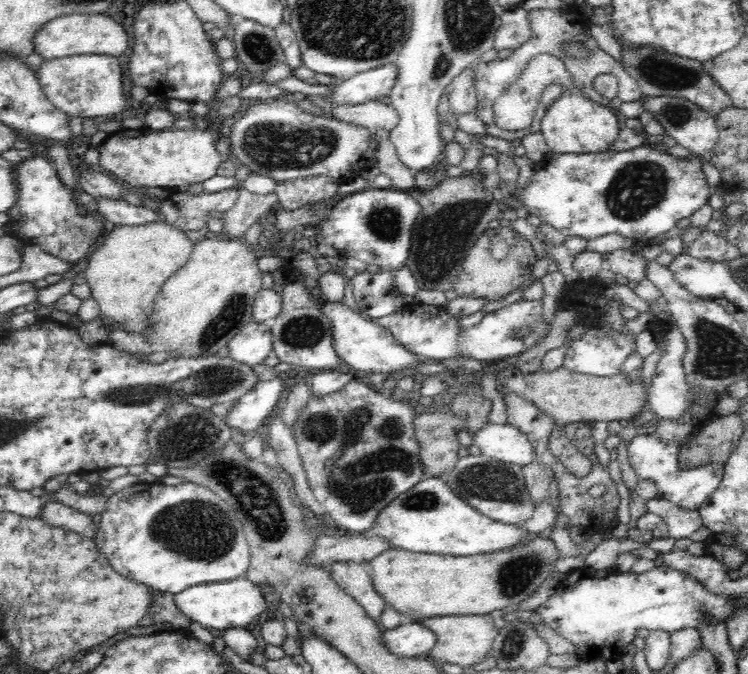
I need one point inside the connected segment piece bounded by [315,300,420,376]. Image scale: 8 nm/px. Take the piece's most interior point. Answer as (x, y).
(362, 345)

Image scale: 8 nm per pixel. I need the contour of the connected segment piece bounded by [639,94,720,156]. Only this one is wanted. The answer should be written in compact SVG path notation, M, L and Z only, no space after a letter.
M657 96L639 98L642 101L642 110L652 112L657 121L663 126L666 135L672 137L676 144L684 146L693 155L707 156L707 153L718 143L720 131L717 127L717 119L696 103L690 102L684 97Z

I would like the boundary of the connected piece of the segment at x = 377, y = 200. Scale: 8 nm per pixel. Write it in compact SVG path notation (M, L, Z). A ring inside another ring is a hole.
M369 186L361 192L346 194L336 200L328 218L317 228L318 240L330 244L344 257L357 258L370 266L380 266L384 270L383 273L393 273L392 270L396 270L404 262L408 264L409 250L412 248L412 230L420 212L421 205L414 197L414 193Z

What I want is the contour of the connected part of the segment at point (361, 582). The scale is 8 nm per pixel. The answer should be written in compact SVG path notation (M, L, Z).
M336 561L330 565L338 586L360 604L366 614L378 621L388 604L374 588L371 568L354 561Z

